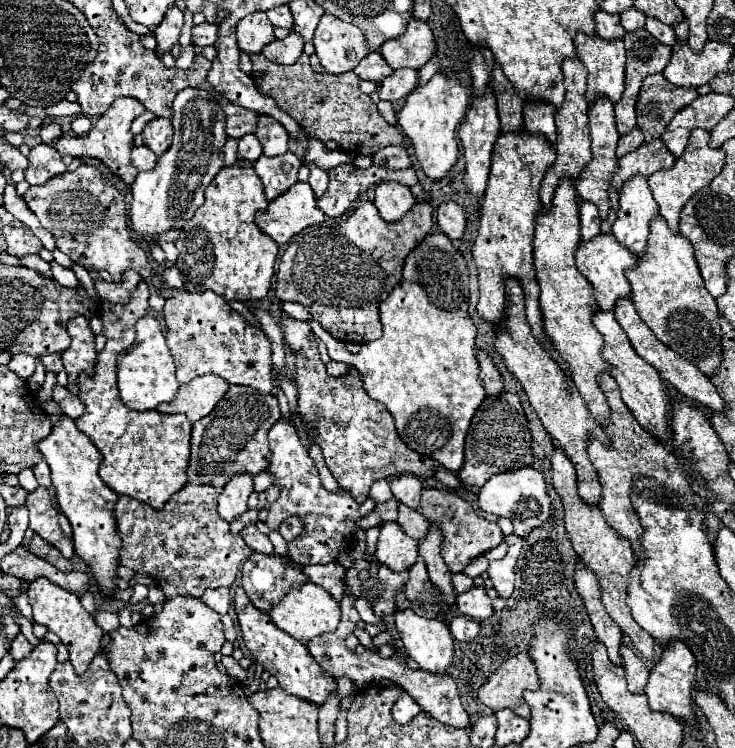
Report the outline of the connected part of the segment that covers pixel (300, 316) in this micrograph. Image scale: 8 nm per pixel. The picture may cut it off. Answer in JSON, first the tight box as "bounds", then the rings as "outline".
{"bounds":[282,302,312,322],"outline":[[[284,302],[284,304],[282,304],[282,310],[284,310],[288,316],[296,318],[296,320],[304,320],[304,322],[310,322],[310,320],[312,320],[312,314],[310,314],[304,306],[300,306],[300,304]]]}

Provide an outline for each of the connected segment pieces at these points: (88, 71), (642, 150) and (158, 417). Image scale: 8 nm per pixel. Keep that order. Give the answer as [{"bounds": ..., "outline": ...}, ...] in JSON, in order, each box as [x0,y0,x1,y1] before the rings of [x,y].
[{"bounds":[72,18,212,118],"outline":[[[116,18],[116,26],[108,30],[108,38],[100,34],[98,56],[90,66],[84,68],[84,72],[72,84],[72,90],[78,96],[76,102],[82,106],[82,114],[86,116],[102,116],[116,98],[128,96],[142,102],[144,108],[156,114],[158,118],[172,118],[172,100],[182,88],[198,86],[208,92],[212,90],[212,86],[208,86],[208,80],[206,80],[210,66],[212,66],[210,60],[206,60],[202,54],[196,54],[194,64],[188,70],[166,68],[158,60],[154,50],[148,50],[142,46],[140,36],[130,32],[122,18]]]},{"bounds":[610,138,674,190],"outline":[[[656,138],[652,142],[640,144],[636,150],[632,150],[626,156],[618,158],[618,170],[614,172],[610,184],[616,190],[620,190],[622,182],[626,182],[628,178],[632,178],[636,174],[650,176],[656,170],[672,168],[672,164],[674,164],[674,156],[666,150],[662,138]]]},{"bounds":[76,282,192,510],"outline":[[[140,282],[126,304],[112,304],[108,300],[100,302],[102,334],[106,336],[106,346],[98,354],[98,364],[94,376],[78,376],[78,398],[84,402],[86,412],[76,420],[76,426],[88,434],[94,446],[102,452],[100,478],[116,492],[136,498],[154,510],[160,510],[172,494],[182,490],[188,482],[188,460],[190,460],[190,438],[192,422],[184,414],[160,414],[156,410],[136,412],[128,410],[120,402],[116,386],[116,354],[134,342],[134,324],[140,316],[148,314],[148,284]]]}]

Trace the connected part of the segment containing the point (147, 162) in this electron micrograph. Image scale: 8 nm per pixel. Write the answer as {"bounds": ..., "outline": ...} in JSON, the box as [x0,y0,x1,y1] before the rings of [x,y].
{"bounds":[132,146,158,172],"outline":[[[140,146],[140,148],[134,148],[134,150],[132,150],[132,164],[134,164],[140,172],[144,172],[144,170],[154,170],[156,160],[158,160],[158,156],[156,156],[150,148],[146,148],[146,146]]]}

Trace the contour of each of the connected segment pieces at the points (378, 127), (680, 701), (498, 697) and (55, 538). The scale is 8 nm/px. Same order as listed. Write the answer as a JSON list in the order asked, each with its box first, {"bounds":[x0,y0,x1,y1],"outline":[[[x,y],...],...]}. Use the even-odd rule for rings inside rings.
[{"bounds":[250,54,404,156],"outline":[[[264,54],[250,56],[254,64],[252,78],[262,94],[268,94],[276,100],[280,110],[290,114],[304,130],[318,138],[320,142],[334,140],[340,150],[352,154],[352,156],[374,156],[378,150],[390,146],[390,144],[402,144],[404,134],[390,126],[378,112],[376,104],[360,90],[360,82],[354,72],[334,76],[326,72],[314,72],[310,68],[310,60],[306,54],[298,58],[292,66],[280,66],[270,62]]]},{"bounds":[644,640,696,722],"outline":[[[680,640],[668,642],[664,646],[662,658],[654,664],[650,678],[648,678],[648,684],[644,688],[650,708],[664,710],[664,712],[670,712],[674,718],[694,722],[694,710],[692,710],[692,700],[690,700],[694,678],[696,678],[696,660],[694,660],[694,654],[690,652],[690,648]]]},{"bounds":[478,652,540,718],"outline":[[[522,652],[514,658],[508,658],[480,688],[478,698],[484,706],[494,712],[510,708],[522,718],[530,718],[530,706],[524,702],[524,690],[536,690],[540,686],[534,660]]]},{"bounds":[26,488,74,560],"outline":[[[38,488],[36,492],[32,492],[28,496],[26,504],[30,510],[30,528],[40,538],[44,538],[52,546],[56,546],[62,552],[62,556],[70,560],[74,556],[74,544],[72,544],[72,538],[68,534],[64,534],[58,524],[58,510],[54,508],[48,490]]]}]

